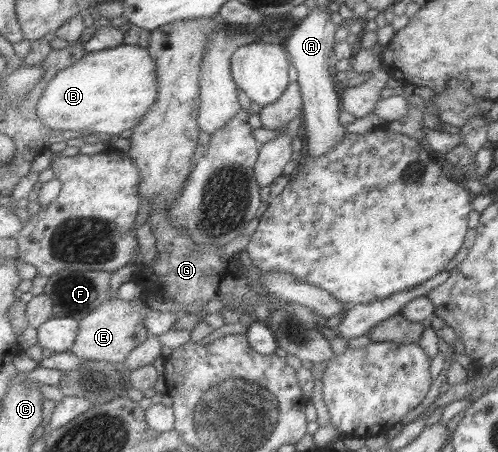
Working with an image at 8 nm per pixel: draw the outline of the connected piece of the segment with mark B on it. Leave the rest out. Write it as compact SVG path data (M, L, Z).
M123 44L113 49L89 52L81 61L61 71L46 88L43 100L39 104L39 115L45 125L67 131L69 134L82 131L89 133L108 133L114 137L135 129L151 108L159 103L159 63L153 57L149 47L138 44Z

